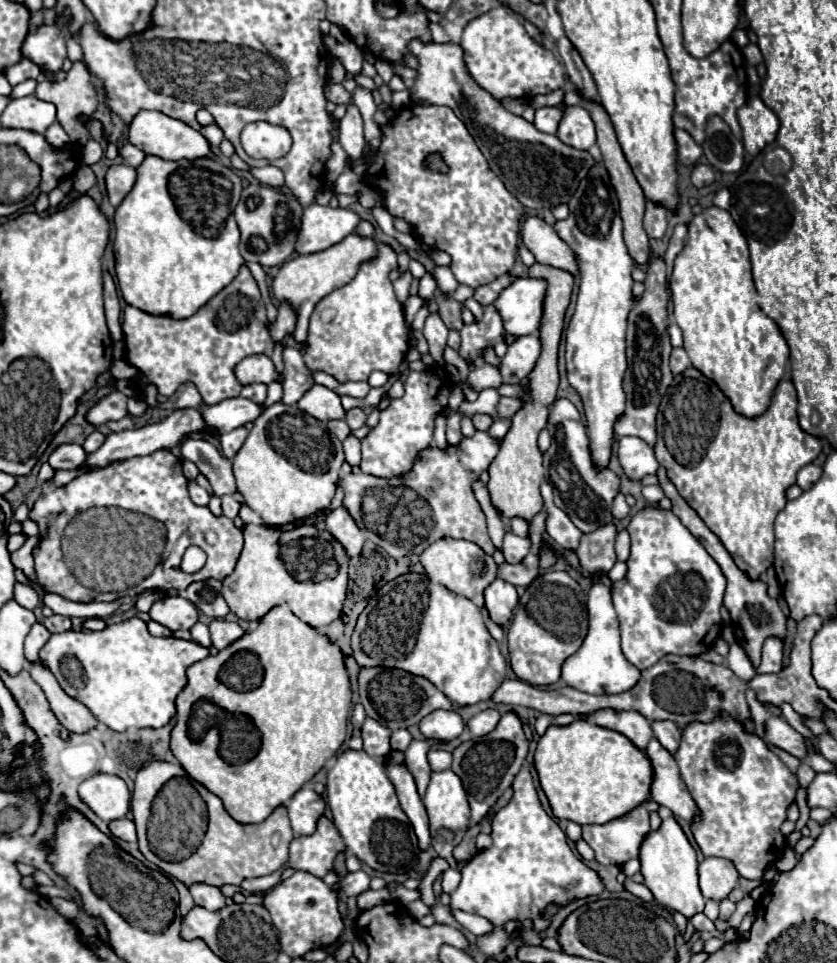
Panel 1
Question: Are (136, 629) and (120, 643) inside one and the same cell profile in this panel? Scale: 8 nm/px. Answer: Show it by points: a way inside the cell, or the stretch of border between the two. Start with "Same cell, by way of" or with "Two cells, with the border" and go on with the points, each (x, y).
Same cell, by way of (126, 636)

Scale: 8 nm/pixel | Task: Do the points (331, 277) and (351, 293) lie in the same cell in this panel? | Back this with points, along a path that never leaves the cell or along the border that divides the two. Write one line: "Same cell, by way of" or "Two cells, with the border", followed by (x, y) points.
Two cells, with the border (301, 348), (307, 342), (310, 316), (315, 305), (335, 289), (347, 285), (357, 275), (363, 263), (374, 261), (374, 258), (377, 258), (378, 242)

